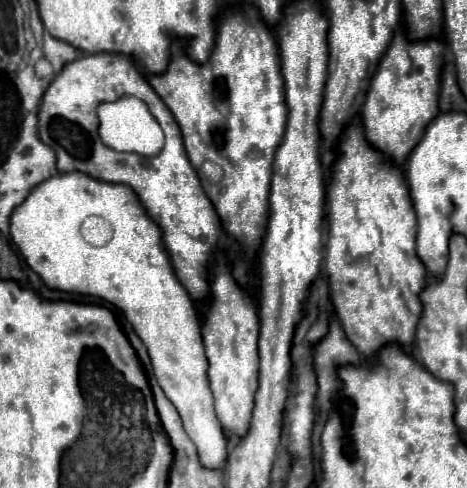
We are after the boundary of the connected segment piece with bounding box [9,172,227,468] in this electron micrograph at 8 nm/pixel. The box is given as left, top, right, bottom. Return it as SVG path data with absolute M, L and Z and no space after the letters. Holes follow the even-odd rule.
M63 172L63 174L51 176L43 180L41 184L37 184L35 188L31 188L23 204L19 204L13 210L9 218L9 230L11 230L11 240L23 254L27 266L35 274L41 276L47 288L101 298L117 306L125 314L135 334L147 346L157 382L161 384L165 396L179 410L185 432L197 446L201 464L205 464L207 468L223 468L227 460L227 438L213 412L213 394L209 392L209 382L205 376L207 360L205 360L205 350L203 350L203 340L201 340L199 310L195 308L193 298L189 296L189 292L185 290L185 286L177 280L173 272L169 254L161 240L161 228L157 228L157 224L149 220L133 188L125 184L109 184L103 180L93 180L91 176L85 176L85 172ZM89 216L103 216L113 226L113 238L109 240L109 244L95 248L81 238L79 228L83 220Z

